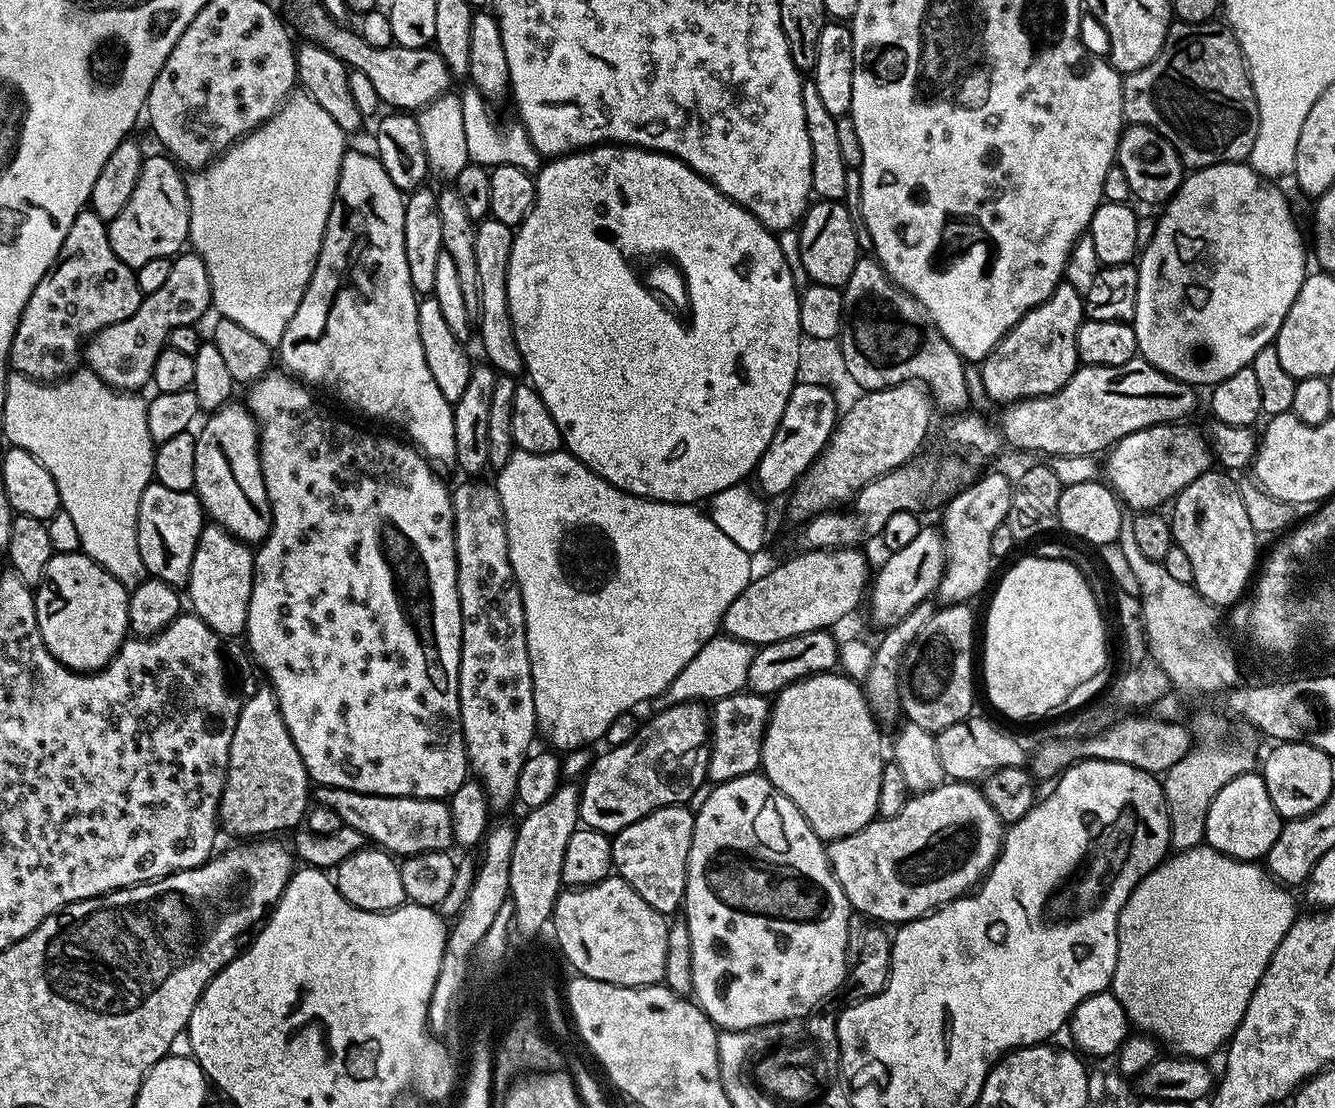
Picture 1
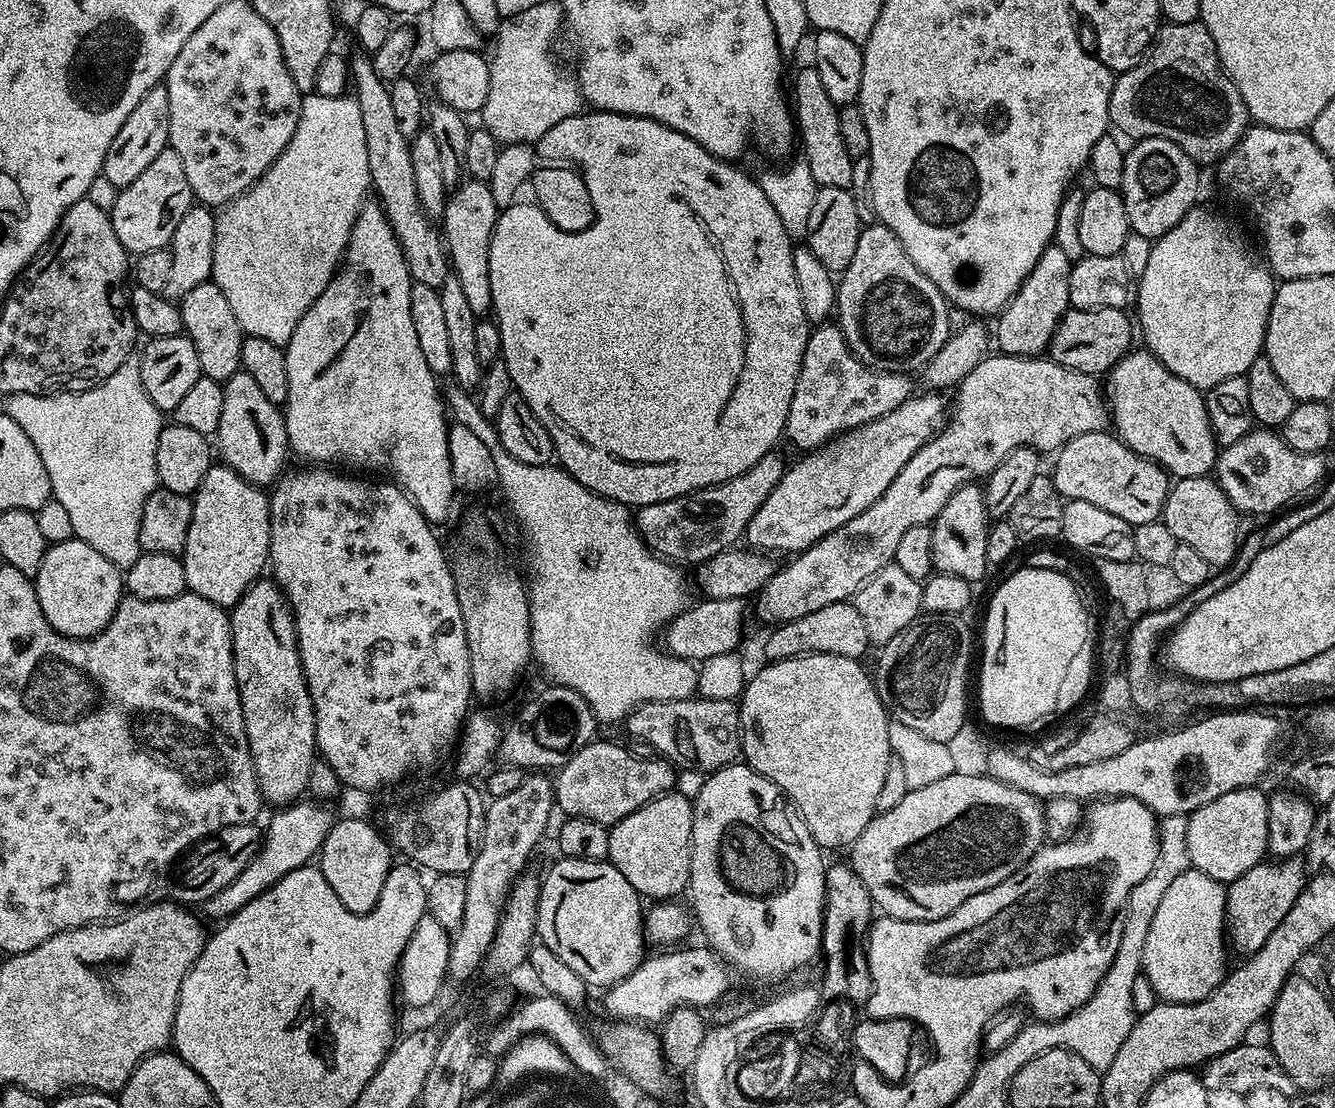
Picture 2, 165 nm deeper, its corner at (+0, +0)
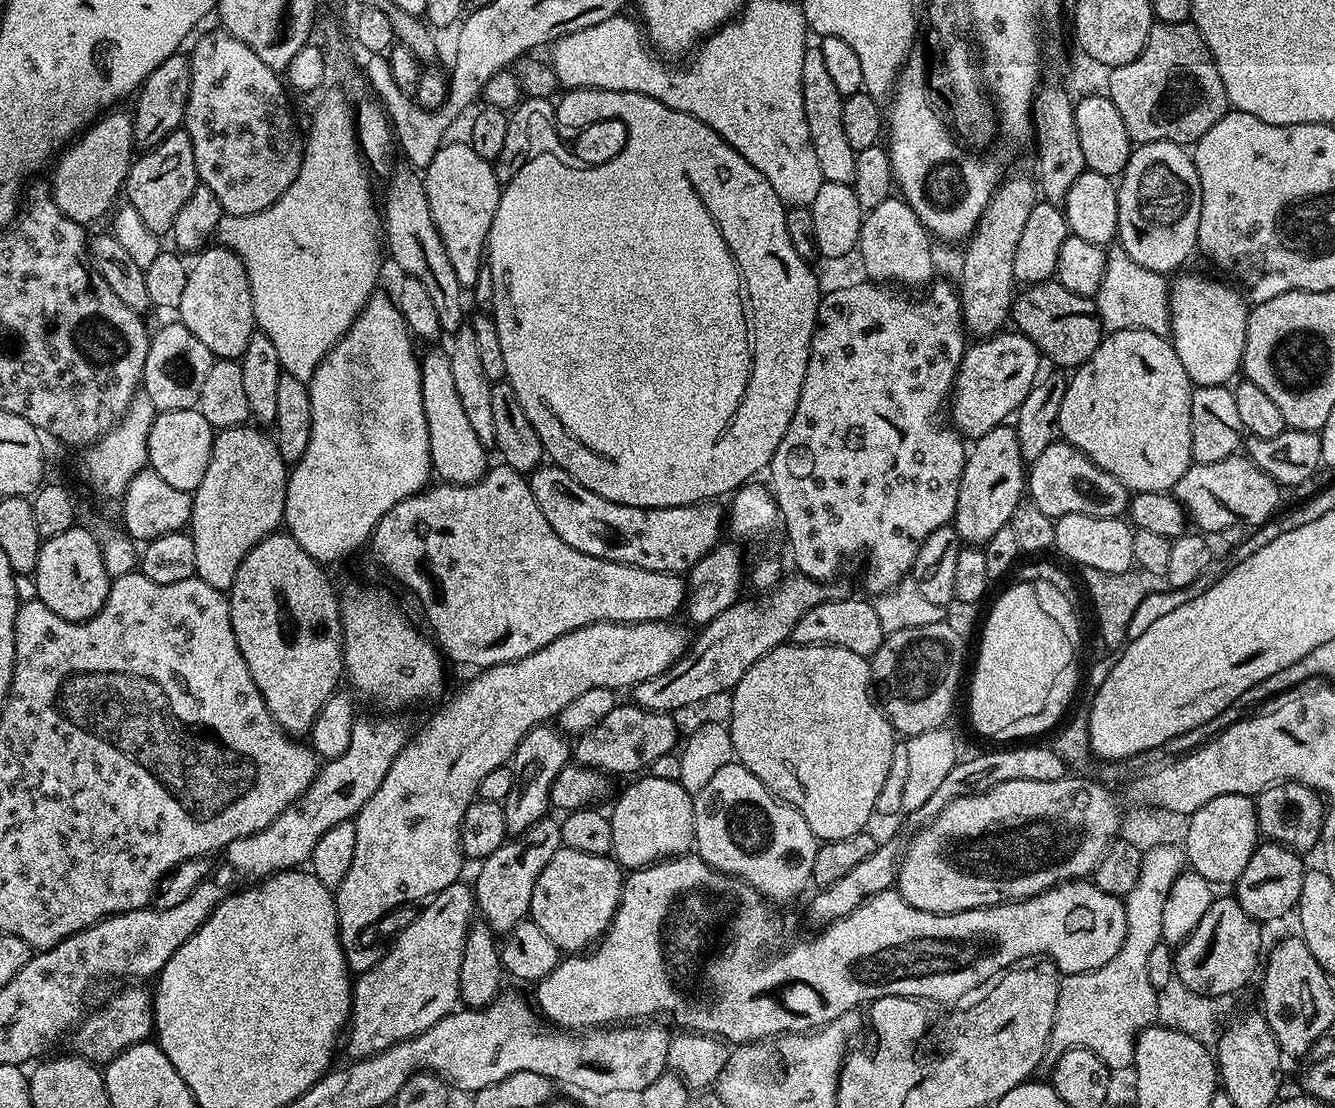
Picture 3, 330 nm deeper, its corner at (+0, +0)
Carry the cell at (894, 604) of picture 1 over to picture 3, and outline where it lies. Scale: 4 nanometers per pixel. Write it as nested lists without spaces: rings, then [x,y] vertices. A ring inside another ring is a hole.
[[[1001,426],[990,430],[990,434],[982,434],[966,452],[954,517],[956,533],[965,545],[984,545],[998,530],[1011,525],[1014,510],[1025,496],[1026,461],[1022,458],[1015,427]]]

